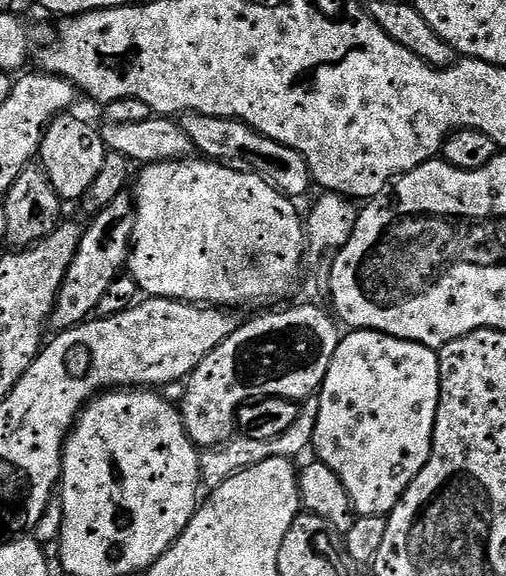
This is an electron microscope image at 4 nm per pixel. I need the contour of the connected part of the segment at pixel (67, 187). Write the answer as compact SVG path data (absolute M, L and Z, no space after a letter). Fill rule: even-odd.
M64 113L47 127L43 135L43 144L39 147L38 158L60 200L79 201L93 185L93 181L97 181L107 153L103 133L98 126L94 127L93 124L78 119L75 113Z

